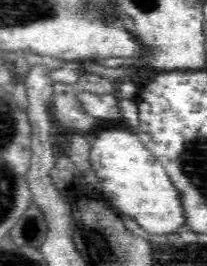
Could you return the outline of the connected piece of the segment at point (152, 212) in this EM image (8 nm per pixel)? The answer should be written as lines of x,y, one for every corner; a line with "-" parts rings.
100,130
90,144
89,161
102,185
100,194
108,198
116,210
132,216
144,230
152,234
172,234
184,226
184,210
180,208
180,198
170,178
164,168
154,162
151,152
133,130

